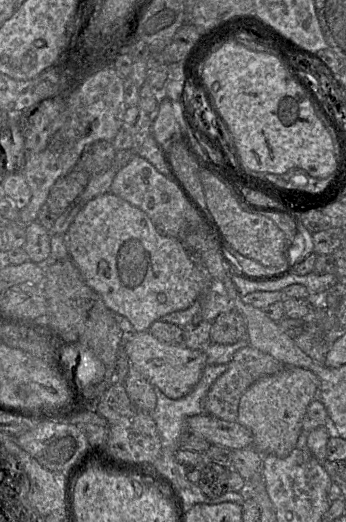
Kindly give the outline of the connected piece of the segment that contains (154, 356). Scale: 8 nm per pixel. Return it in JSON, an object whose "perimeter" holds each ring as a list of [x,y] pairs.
{"perimeter":[[[149,331],[124,335],[123,349],[130,365],[135,368],[153,387],[170,399],[176,400],[187,395],[199,382],[207,356],[199,350],[184,345],[171,345],[159,341]]]}

